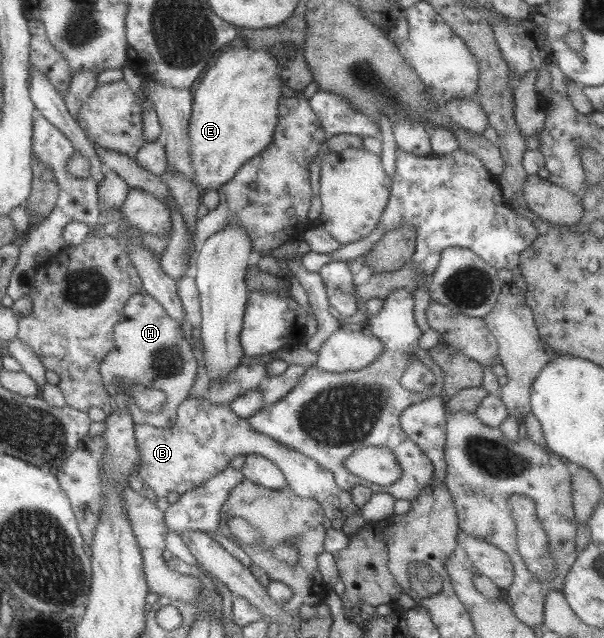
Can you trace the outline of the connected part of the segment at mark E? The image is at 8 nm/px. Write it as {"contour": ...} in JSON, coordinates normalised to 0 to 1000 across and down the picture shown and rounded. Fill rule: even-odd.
{"contour":[[[376,78],[333,122],[320,144],[311,193],[318,284],[334,301],[379,285],[406,254],[452,218],[459,169],[470,135],[462,92],[442,78]]]}

